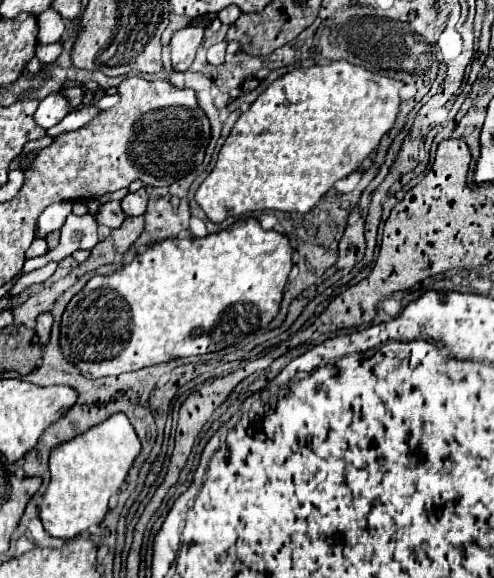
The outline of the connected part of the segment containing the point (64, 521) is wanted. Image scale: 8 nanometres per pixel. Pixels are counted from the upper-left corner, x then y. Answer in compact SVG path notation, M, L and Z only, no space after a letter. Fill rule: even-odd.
M122 413L112 415L106 419L106 423L100 423L76 439L58 445L50 453L52 481L44 493L44 503L40 507L44 529L52 537L70 541L92 525L100 525L108 513L108 499L120 491L138 455L140 441L134 433L132 423Z

